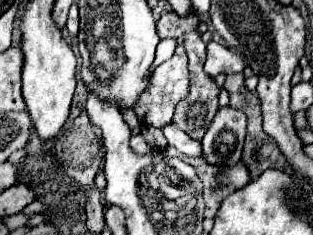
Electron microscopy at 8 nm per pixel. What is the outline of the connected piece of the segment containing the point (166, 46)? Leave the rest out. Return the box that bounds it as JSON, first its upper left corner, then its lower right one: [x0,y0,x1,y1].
[150,39,177,72]

